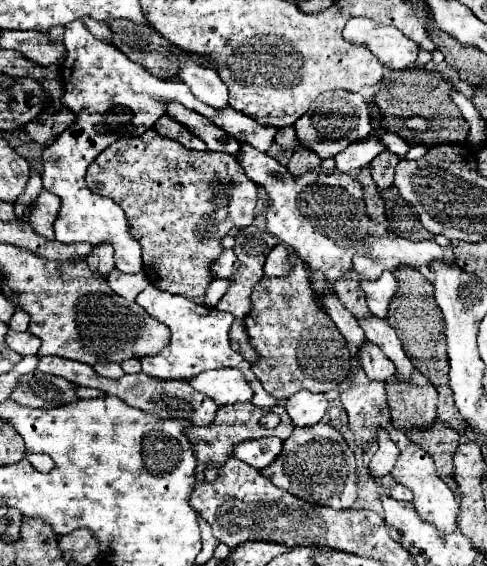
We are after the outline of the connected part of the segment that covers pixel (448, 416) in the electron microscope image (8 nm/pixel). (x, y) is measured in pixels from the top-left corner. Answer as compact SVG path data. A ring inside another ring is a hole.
M448 385L436 387L436 391L440 393L440 405L438 405L438 419L446 425L450 425L454 431L464 433L468 429L468 425L464 423L460 411L456 411L454 407L454 399L452 399L452 391Z

